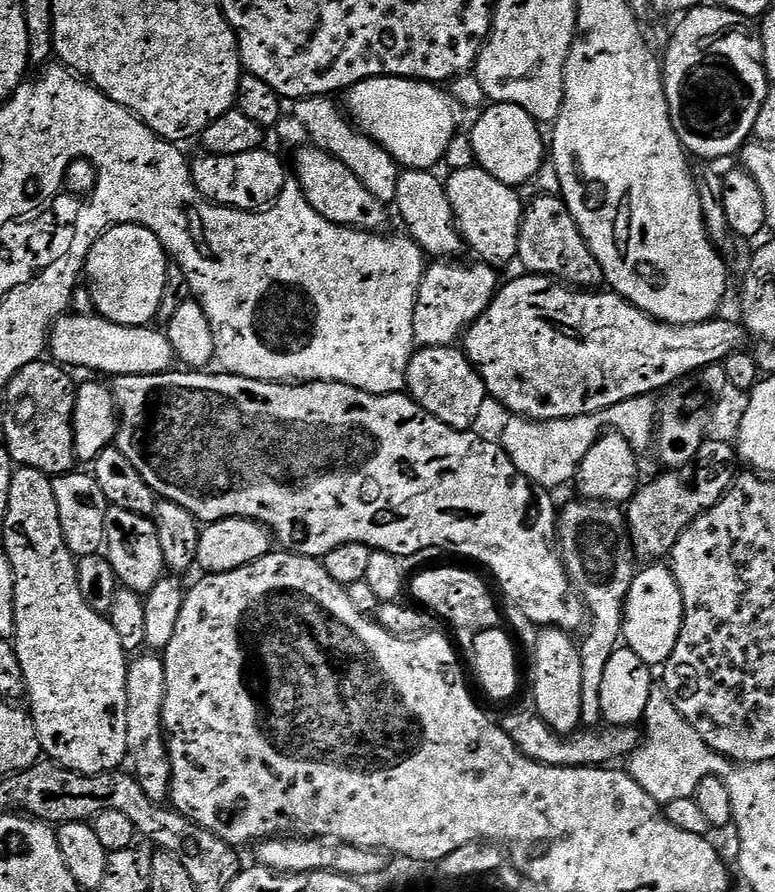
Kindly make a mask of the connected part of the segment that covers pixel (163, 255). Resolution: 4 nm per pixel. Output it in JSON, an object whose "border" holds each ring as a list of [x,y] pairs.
{"border":[[[119,224],[118,227],[104,232],[94,242],[93,248],[89,250],[88,260],[84,264],[83,275],[86,278],[88,276],[86,286],[92,291],[94,306],[99,315],[105,316],[107,320],[115,324],[142,328],[151,325],[159,317],[169,267],[170,257],[154,233],[137,224]]]}

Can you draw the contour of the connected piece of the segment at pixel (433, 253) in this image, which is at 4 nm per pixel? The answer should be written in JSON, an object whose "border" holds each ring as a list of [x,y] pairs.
{"border":[[[409,168],[401,171],[398,178],[398,190],[394,208],[400,211],[404,219],[407,235],[419,248],[432,258],[456,258],[460,251],[465,251],[466,245],[461,237],[460,229],[456,227],[456,215],[450,206],[448,189],[443,179],[436,177],[437,173],[422,168]]]}

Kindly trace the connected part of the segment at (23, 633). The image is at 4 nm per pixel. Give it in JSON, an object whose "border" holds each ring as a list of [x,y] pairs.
{"border":[[[17,467],[12,473],[10,482],[10,502],[6,510],[6,526],[2,530],[2,547],[10,558],[10,566],[14,570],[14,614],[16,615],[16,635],[14,643],[18,662],[22,662],[22,674],[26,674],[27,703],[30,705],[32,721],[38,730],[38,738],[43,755],[49,761],[55,762],[60,767],[77,772],[83,776],[97,776],[103,772],[114,772],[121,767],[120,764],[129,759],[128,743],[126,742],[126,682],[128,681],[129,653],[124,651],[122,638],[114,631],[111,619],[107,615],[90,610],[86,606],[86,598],[82,598],[82,590],[78,590],[78,574],[76,573],[77,557],[66,546],[66,538],[62,534],[62,522],[60,521],[60,502],[53,477],[43,473],[42,470],[28,467]]]}

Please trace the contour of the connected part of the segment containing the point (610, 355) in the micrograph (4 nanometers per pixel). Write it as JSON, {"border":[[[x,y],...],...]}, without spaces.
{"border":[[[523,275],[497,291],[492,305],[462,337],[462,351],[480,371],[489,397],[509,408],[512,416],[531,421],[589,416],[630,398],[663,393],[695,372],[723,365],[750,344],[748,329],[737,321],[713,318],[687,326],[663,324],[611,290],[577,290],[554,282],[551,276]]]}

